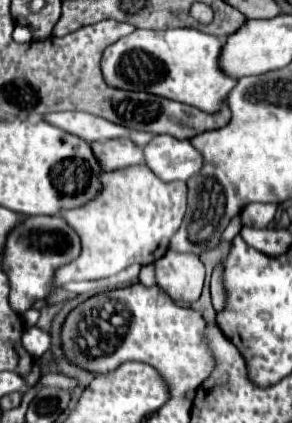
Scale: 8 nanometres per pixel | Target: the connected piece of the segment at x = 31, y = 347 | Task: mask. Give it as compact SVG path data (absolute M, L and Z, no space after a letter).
M27 328L23 334L23 348L31 356L41 358L49 350L49 334L39 328Z

